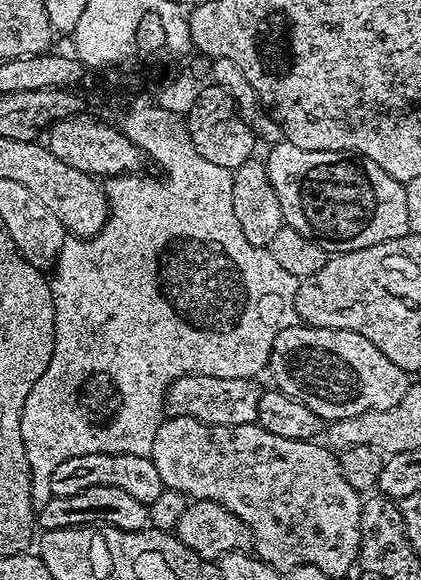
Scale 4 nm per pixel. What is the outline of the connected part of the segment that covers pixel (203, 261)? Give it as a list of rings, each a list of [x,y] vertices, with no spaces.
[[[192,146],[187,148],[187,174],[179,174],[177,178],[157,177],[158,179],[144,178],[143,175],[144,173],[134,172],[110,177],[106,181],[109,183],[104,183],[103,186],[109,219],[106,220],[101,234],[99,230],[86,239],[66,237],[61,254],[56,258],[55,269],[52,271],[53,278],[51,274],[57,329],[53,359],[45,369],[45,375],[31,388],[21,421],[29,469],[38,483],[48,483],[55,468],[59,468],[63,460],[71,460],[75,456],[152,455],[157,430],[161,427],[163,415],[167,410],[167,395],[174,383],[192,374],[220,378],[253,378],[261,369],[269,366],[269,358],[273,355],[273,345],[279,332],[298,321],[298,279],[293,278],[291,272],[279,268],[275,256],[269,253],[266,247],[251,244],[251,240],[243,236],[243,228],[239,228],[239,220],[235,220],[233,211],[233,176],[230,170],[219,168],[219,164],[211,164],[211,160],[203,160],[203,156],[199,156],[199,152],[195,152]]]

